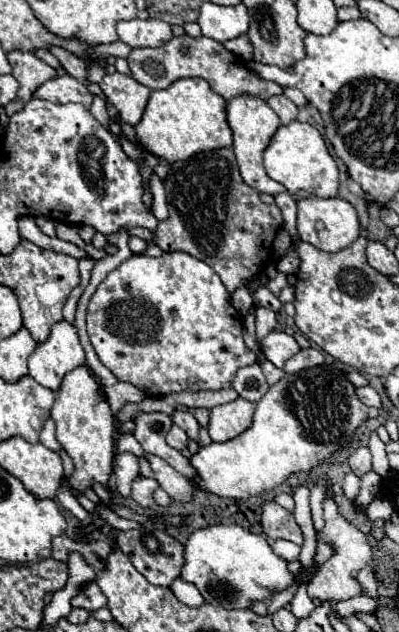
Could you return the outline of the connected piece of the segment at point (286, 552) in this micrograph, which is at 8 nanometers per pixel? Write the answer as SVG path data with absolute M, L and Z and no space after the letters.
M275 542L271 548L273 548L275 554L279 554L281 558L287 558L287 562L297 560L297 558L299 558L299 552L301 552L301 548L299 548L297 544L291 544L291 542Z

